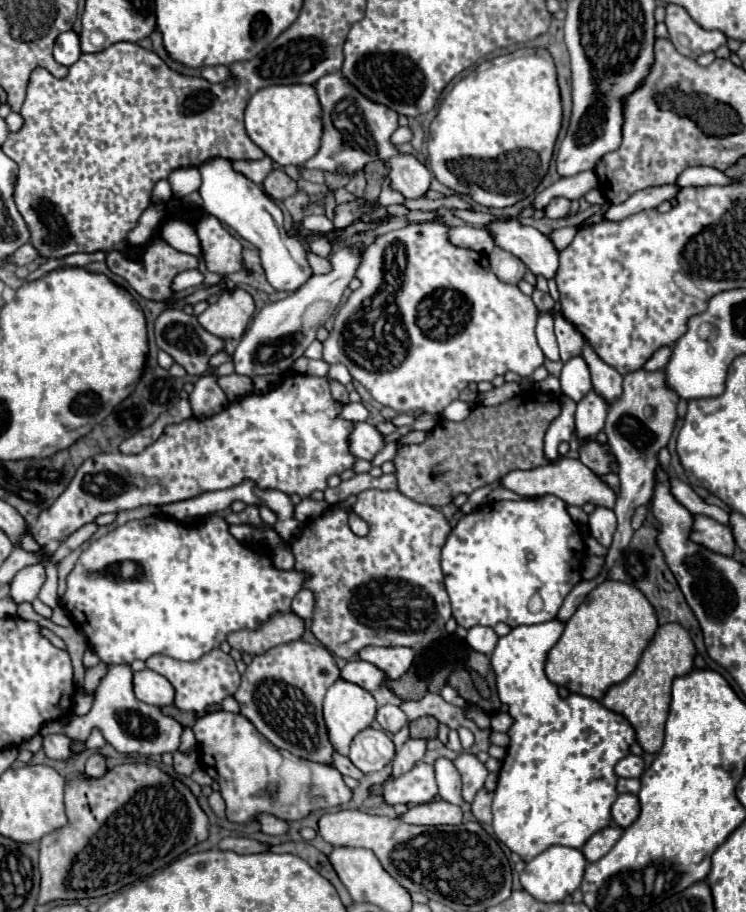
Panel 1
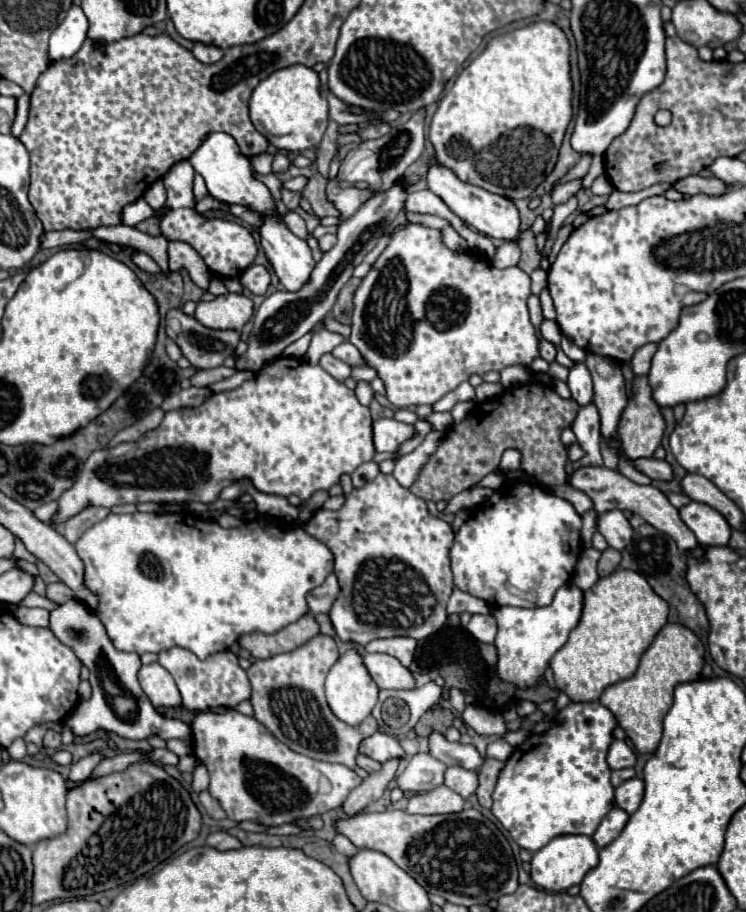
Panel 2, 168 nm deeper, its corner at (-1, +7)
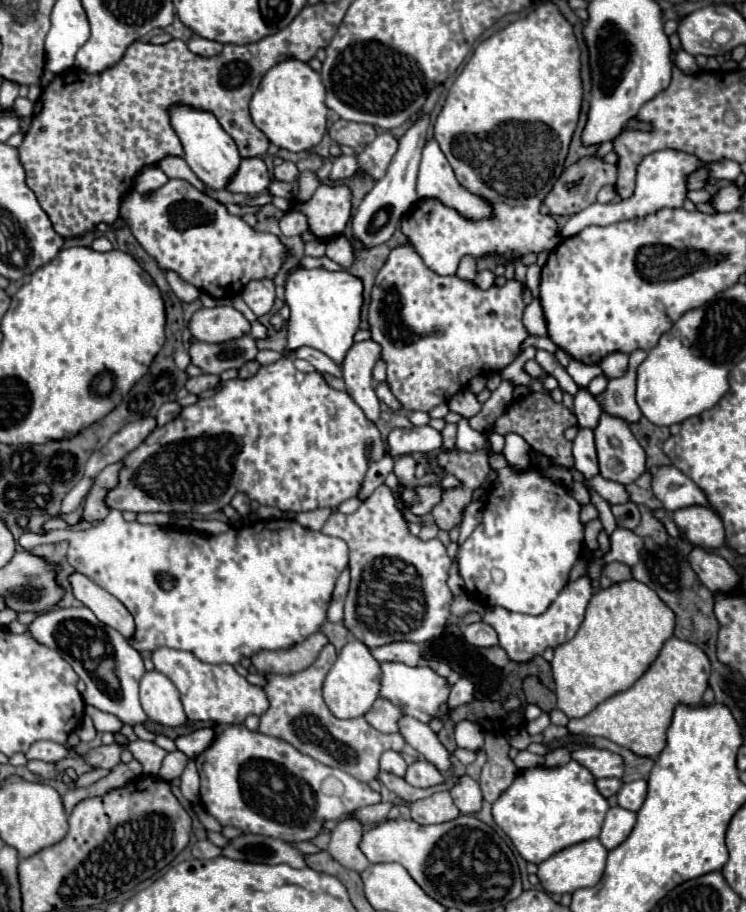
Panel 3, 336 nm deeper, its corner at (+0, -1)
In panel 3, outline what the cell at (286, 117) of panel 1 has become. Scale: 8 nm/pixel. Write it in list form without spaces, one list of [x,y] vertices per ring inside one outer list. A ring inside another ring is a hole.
[[[285,59],[271,67],[251,99],[251,119],[269,137],[271,143],[289,151],[309,151],[325,135],[327,105],[321,75],[299,59]]]

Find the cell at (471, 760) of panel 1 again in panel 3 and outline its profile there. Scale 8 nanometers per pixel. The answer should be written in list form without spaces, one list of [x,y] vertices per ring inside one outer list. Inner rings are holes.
[[[401,717],[399,719],[399,733],[403,735],[403,739],[417,749],[427,761],[431,761],[437,769],[447,771],[451,769],[449,763],[449,751],[441,745],[441,741],[437,739],[437,735],[429,729],[429,725],[413,719],[413,717]]]

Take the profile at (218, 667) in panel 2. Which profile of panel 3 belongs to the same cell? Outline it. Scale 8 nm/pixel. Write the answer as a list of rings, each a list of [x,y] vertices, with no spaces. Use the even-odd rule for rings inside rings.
[[[159,647],[153,651],[153,665],[159,673],[167,675],[181,693],[189,721],[211,721],[215,725],[239,725],[247,715],[263,715],[269,709],[267,695],[261,687],[251,685],[241,677],[233,665],[211,665],[199,661],[189,651]]]

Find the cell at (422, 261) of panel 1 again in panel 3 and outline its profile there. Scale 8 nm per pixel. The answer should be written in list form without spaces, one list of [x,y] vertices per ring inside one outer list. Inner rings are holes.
[[[409,243],[395,247],[375,279],[369,305],[369,329],[373,333],[371,339],[383,347],[381,357],[387,361],[387,383],[391,393],[403,403],[403,409],[431,411],[463,391],[473,377],[505,369],[517,357],[519,345],[527,337],[527,329],[521,321],[525,309],[521,299],[523,289],[525,285],[513,279],[503,287],[493,285],[483,291],[457,275],[441,277],[433,273]]]

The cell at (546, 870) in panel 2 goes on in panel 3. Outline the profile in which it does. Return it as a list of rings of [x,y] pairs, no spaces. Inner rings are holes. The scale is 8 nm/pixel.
[[[589,839],[577,845],[571,845],[559,853],[555,853],[553,857],[545,859],[539,865],[539,879],[545,891],[549,893],[573,893],[581,887],[595,887],[601,881],[601,875],[605,871],[605,859],[607,859],[607,849],[601,845],[599,839]]]

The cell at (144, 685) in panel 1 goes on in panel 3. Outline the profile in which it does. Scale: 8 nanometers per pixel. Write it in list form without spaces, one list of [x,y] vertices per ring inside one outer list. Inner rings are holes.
[[[149,671],[141,679],[141,705],[153,723],[179,727],[187,721],[179,689],[159,671]]]

